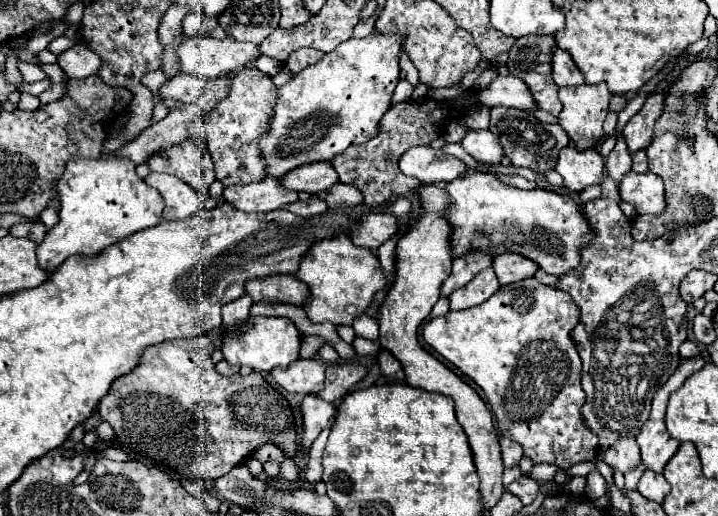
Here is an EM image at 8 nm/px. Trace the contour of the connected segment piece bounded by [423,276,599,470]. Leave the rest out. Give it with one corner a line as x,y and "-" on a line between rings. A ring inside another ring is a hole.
525,278
515,284
501,286
487,302
467,308
449,310
445,316
433,318
423,326
423,340
437,350
445,360
467,374
487,396
491,410
497,418
501,436
519,442
535,464
549,462
567,470
573,464
595,460
599,452
599,438
581,418
585,392
581,388
581,358
571,340
571,330
579,322
579,308
569,294
539,284
539,280

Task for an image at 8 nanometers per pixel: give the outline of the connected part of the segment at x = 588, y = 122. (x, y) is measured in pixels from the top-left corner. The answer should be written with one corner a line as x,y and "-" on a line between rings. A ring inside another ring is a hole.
605,82
559,88
559,98
563,102
563,110
559,114
563,130
577,148
593,148
603,138
601,126
611,98

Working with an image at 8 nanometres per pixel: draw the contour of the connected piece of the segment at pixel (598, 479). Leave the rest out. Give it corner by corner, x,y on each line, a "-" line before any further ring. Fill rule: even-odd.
593,470
589,476
587,476
587,488
585,488
585,496
587,498
599,498
605,494
605,480
603,476

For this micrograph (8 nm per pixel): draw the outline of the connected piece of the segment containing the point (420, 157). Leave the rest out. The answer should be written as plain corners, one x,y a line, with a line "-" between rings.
417,146
413,150
407,150
399,158
399,170
405,176
417,178
421,184
431,184
455,180
467,170
467,166
455,156
445,154
443,150
435,150
431,146

